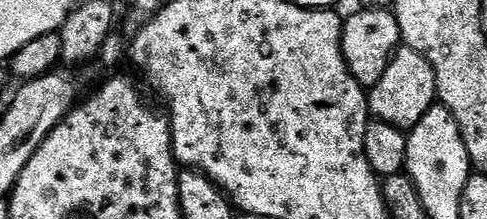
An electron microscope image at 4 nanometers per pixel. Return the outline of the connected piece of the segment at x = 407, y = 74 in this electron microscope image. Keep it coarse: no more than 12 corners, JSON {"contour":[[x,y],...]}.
{"contour":[[402,45],[367,97],[376,121],[408,132],[438,101],[435,72]]}

